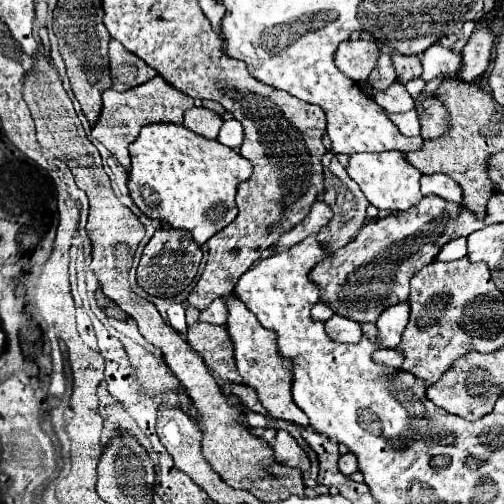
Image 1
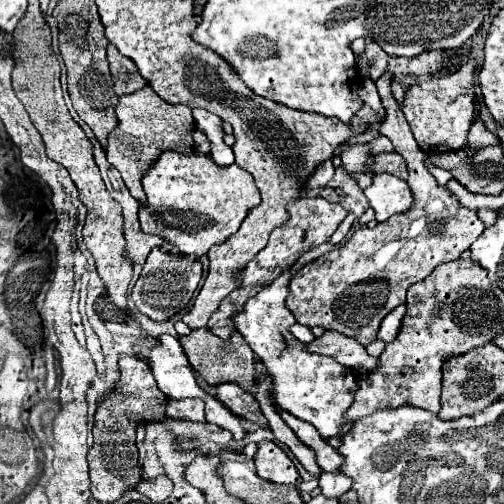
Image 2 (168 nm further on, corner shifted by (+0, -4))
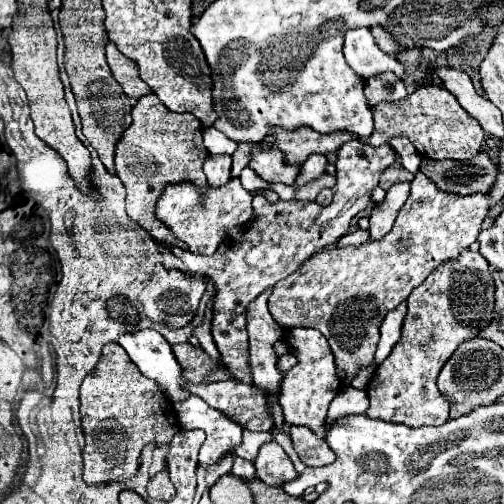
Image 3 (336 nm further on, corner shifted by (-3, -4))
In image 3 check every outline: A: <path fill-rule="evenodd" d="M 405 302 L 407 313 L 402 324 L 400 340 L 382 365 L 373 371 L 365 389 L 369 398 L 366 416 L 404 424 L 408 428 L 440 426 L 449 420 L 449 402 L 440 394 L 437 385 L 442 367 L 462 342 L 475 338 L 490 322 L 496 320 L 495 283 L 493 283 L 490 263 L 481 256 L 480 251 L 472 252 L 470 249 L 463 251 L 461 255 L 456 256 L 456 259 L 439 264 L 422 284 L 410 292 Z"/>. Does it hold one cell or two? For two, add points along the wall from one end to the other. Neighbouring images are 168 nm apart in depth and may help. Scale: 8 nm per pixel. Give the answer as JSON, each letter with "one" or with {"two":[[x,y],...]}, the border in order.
{"A":"one"}

